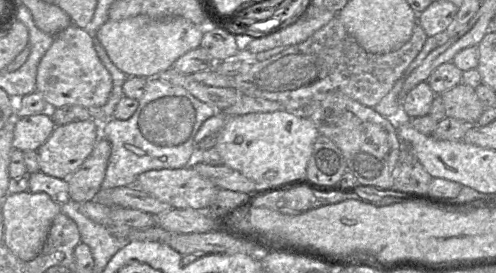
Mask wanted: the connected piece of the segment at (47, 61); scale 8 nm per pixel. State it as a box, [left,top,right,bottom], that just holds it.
[36,24,113,110]

